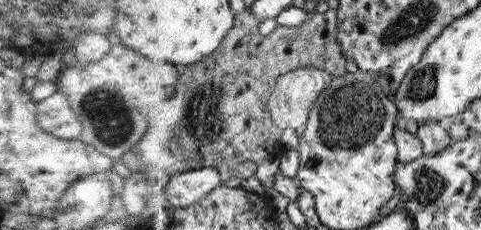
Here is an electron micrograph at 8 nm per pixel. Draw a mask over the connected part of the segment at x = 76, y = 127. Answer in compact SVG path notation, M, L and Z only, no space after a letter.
M64 92L40 100L36 107L36 123L44 132L64 140L81 140L82 124Z

